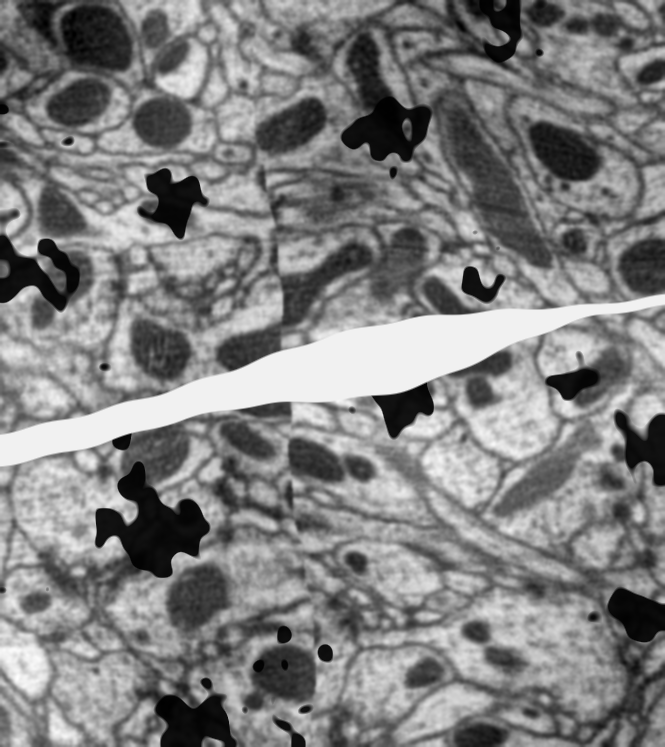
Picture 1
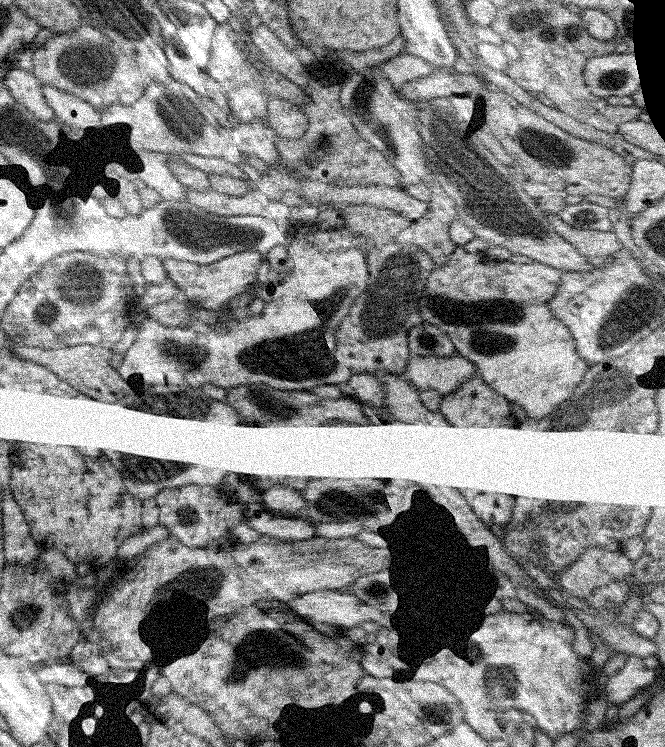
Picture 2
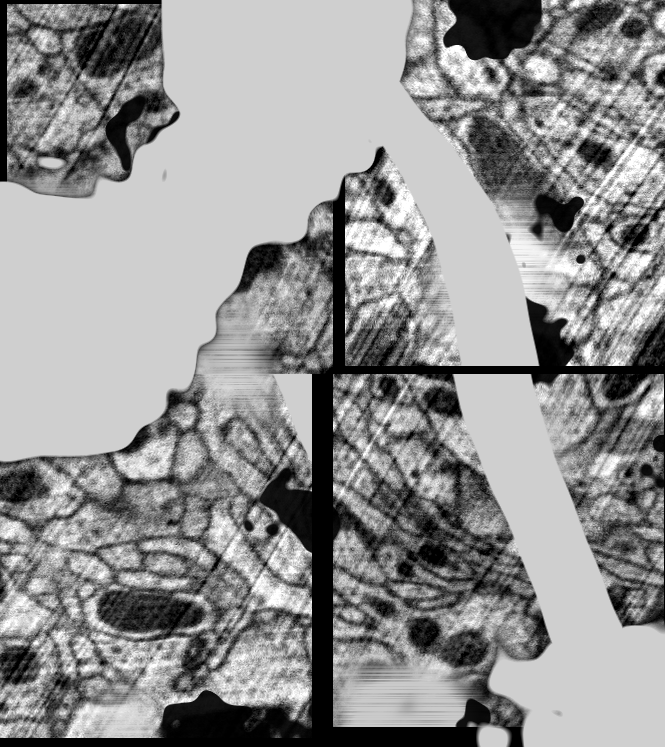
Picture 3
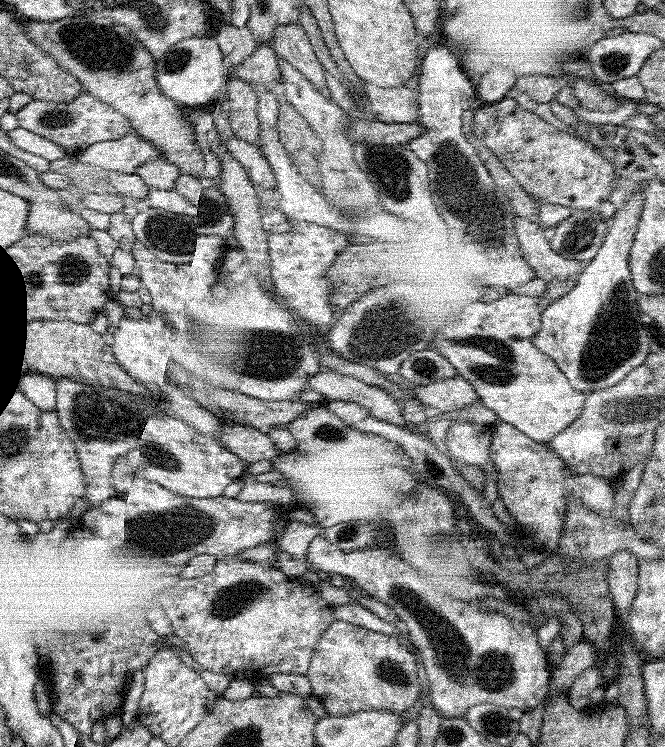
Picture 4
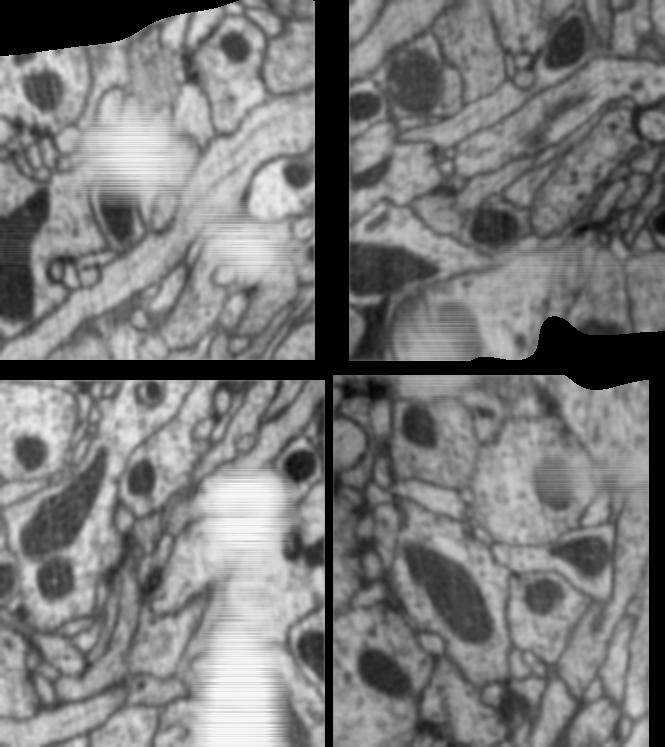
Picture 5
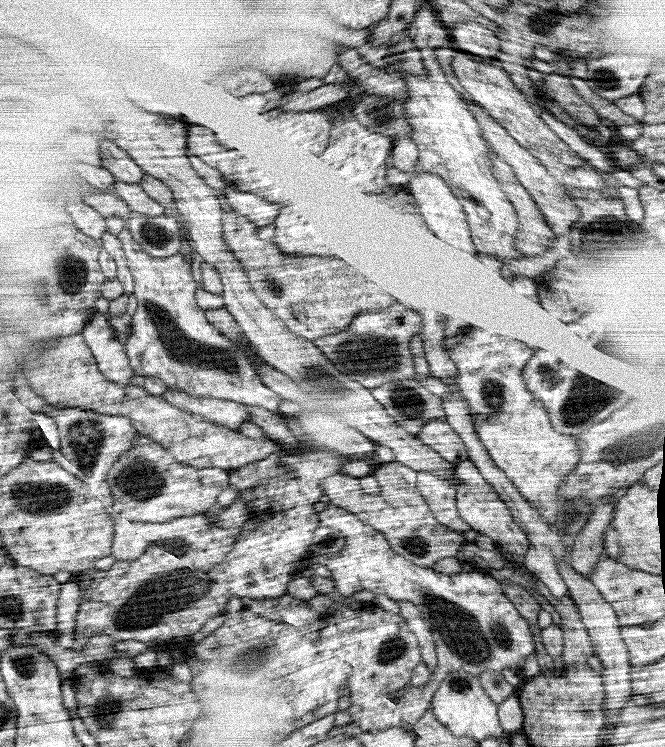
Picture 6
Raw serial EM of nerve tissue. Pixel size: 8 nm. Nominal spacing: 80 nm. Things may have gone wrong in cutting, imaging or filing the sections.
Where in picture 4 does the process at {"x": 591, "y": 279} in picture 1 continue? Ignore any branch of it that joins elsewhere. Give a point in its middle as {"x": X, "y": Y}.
{"x": 536, "y": 251}

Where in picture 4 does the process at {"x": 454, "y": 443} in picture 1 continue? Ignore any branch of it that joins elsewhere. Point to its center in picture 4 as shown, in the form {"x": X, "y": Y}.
{"x": 471, "y": 442}

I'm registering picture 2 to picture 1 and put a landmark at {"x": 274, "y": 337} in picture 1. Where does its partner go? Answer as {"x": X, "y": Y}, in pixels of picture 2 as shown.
{"x": 308, "y": 345}

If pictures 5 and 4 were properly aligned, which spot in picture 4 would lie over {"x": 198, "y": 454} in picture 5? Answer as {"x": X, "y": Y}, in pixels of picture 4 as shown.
{"x": 420, "y": 472}

